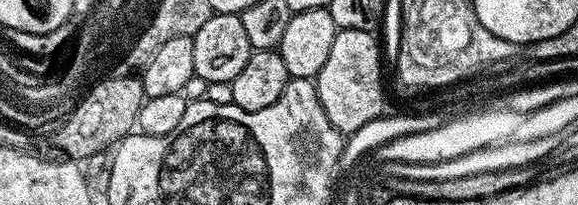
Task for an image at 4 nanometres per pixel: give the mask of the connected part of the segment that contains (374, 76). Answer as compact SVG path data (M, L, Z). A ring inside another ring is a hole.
M336 29L329 57L313 80L321 108L325 108L325 116L329 116L329 124L344 136L355 134L359 128L380 117L379 99L385 95L385 75L383 54L375 36L370 30Z

